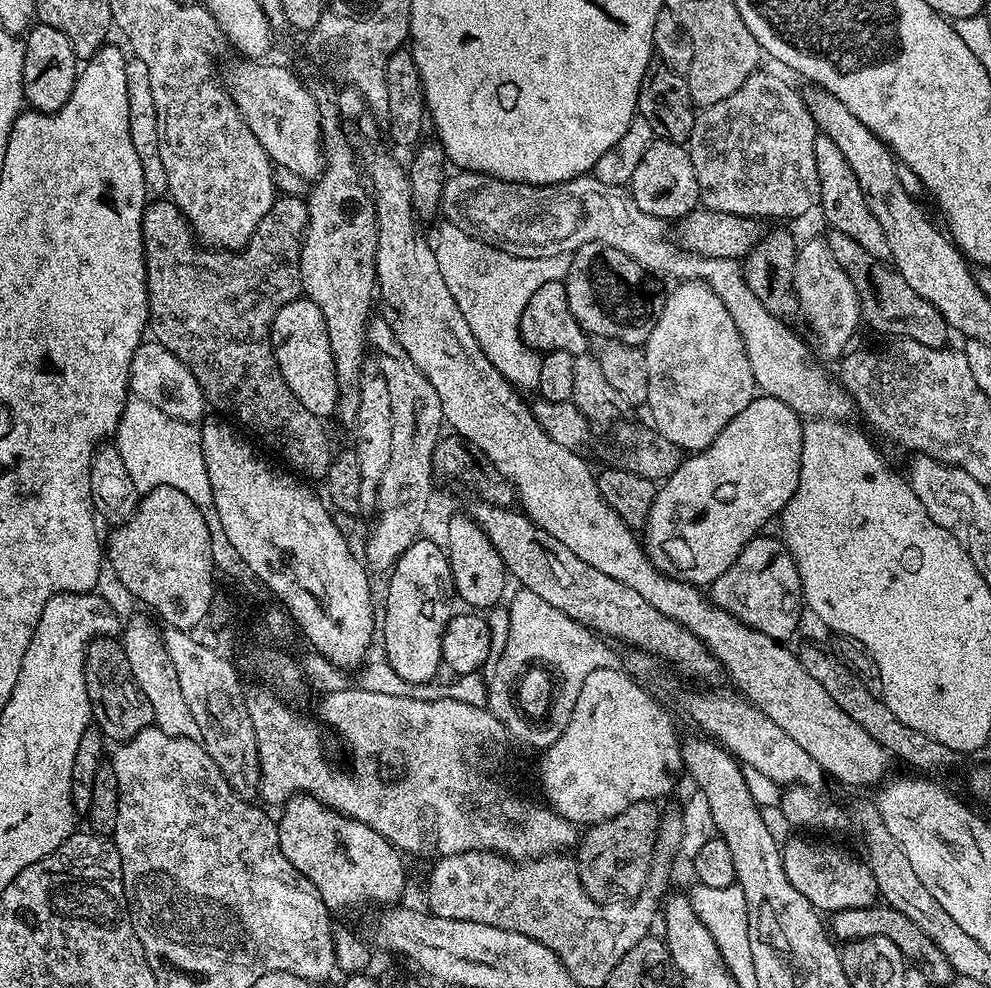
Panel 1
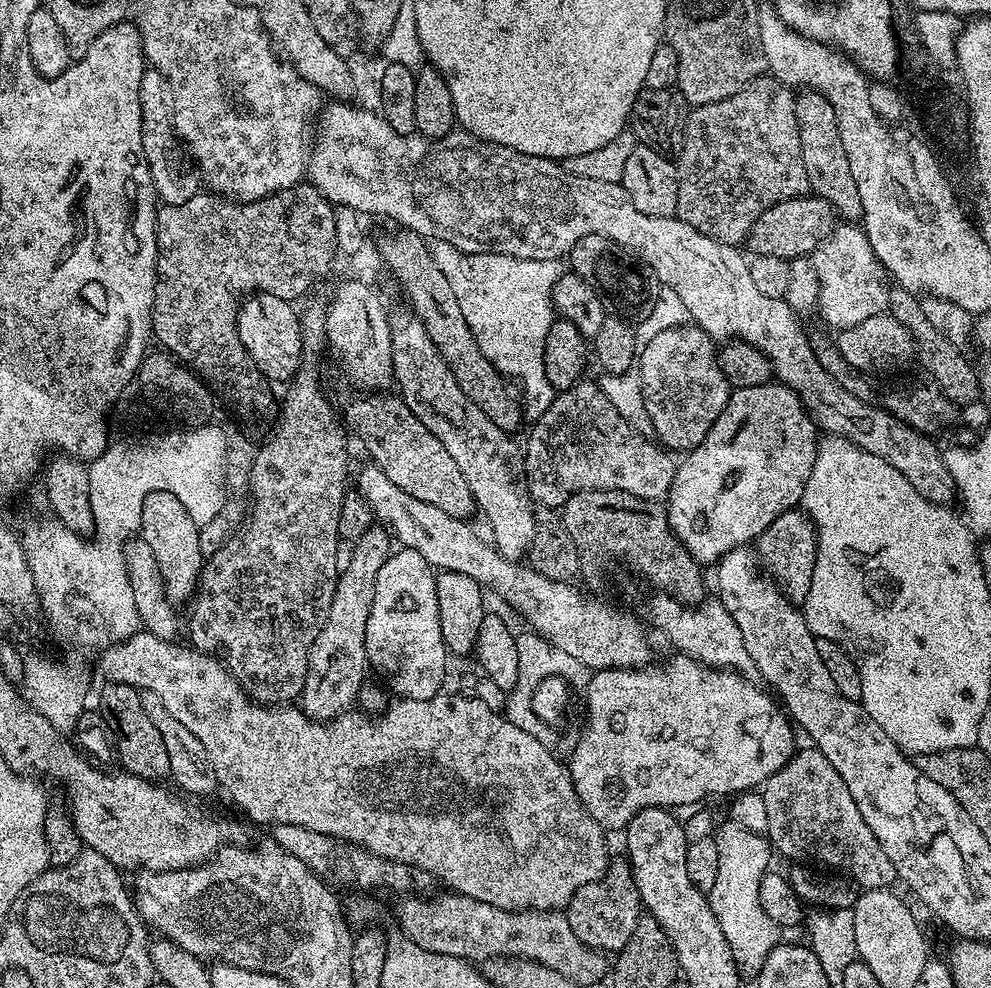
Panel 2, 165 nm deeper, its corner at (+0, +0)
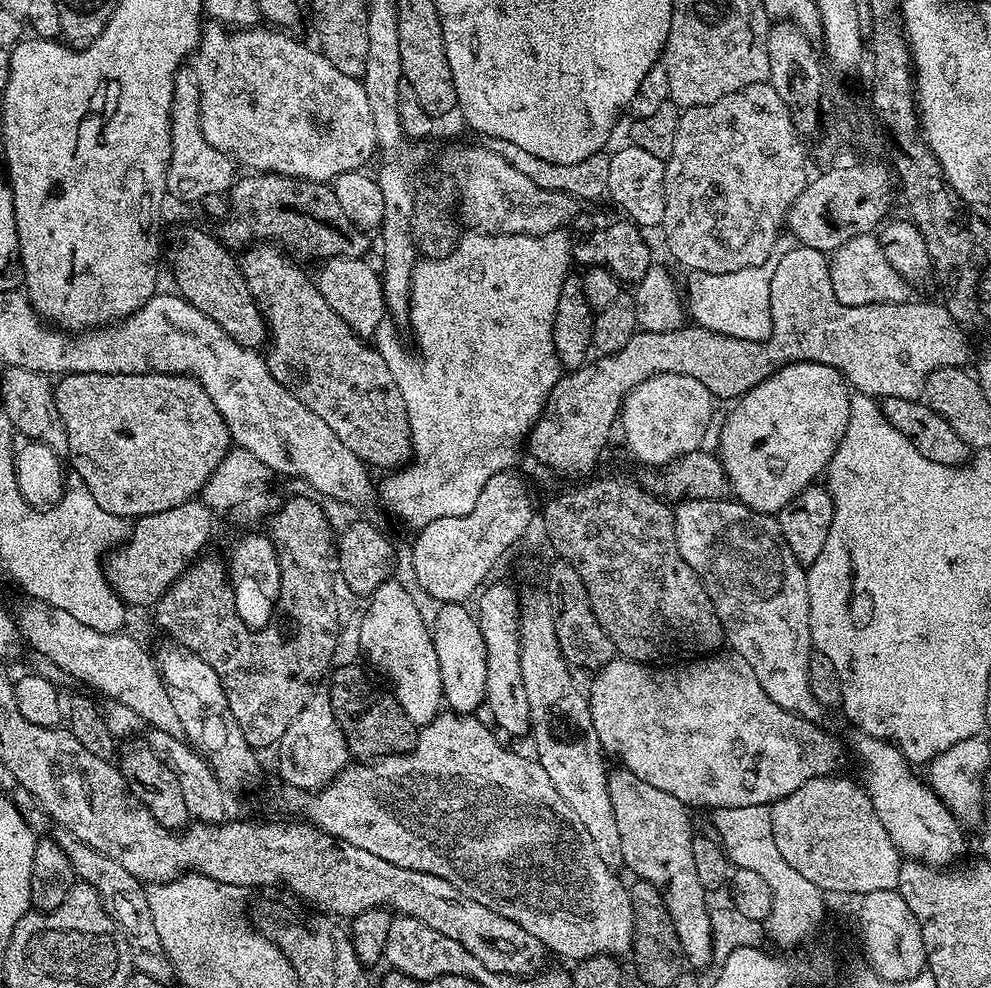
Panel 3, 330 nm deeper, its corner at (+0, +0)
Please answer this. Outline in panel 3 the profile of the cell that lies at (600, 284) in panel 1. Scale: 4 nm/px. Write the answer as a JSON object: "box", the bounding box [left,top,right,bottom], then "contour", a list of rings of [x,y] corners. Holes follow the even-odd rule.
{"box":[570,211,654,286],"contour":[[[577,211],[570,225],[572,259],[588,268],[609,268],[625,285],[632,286],[643,278],[646,270],[654,263],[654,256],[644,241],[645,233],[619,211]]]}

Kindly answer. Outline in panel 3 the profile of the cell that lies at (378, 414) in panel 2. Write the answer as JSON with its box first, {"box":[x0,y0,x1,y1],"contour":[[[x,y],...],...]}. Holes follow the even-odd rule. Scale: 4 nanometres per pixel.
{"box":[238,242,413,470],"contour":[[[257,242],[245,252],[248,253],[244,257],[241,255],[238,260],[240,273],[244,275],[244,280],[248,283],[249,290],[252,291],[252,297],[256,299],[260,312],[268,322],[270,339],[266,344],[266,359],[270,374],[274,374],[274,378],[278,378],[278,382],[282,382],[282,386],[286,386],[286,390],[290,390],[290,394],[294,394],[294,398],[298,398],[298,402],[302,402],[302,406],[310,406],[310,410],[314,410],[314,414],[318,414],[318,418],[322,418],[322,422],[326,422],[326,426],[330,426],[330,430],[334,430],[334,434],[338,434],[339,440],[349,450],[354,450],[356,457],[363,460],[365,464],[373,469],[388,468],[384,470],[396,470],[407,465],[413,459],[410,422],[406,418],[406,402],[402,402],[402,390],[398,390],[398,382],[394,382],[394,374],[390,374],[390,366],[386,366],[386,358],[382,358],[382,354],[376,347],[365,342],[354,330],[350,330],[350,326],[346,326],[346,322],[342,318],[338,318],[338,314],[334,314],[334,310],[330,310],[330,302],[326,302],[326,298],[322,298],[320,289],[314,283],[313,277],[311,280],[296,265],[299,263],[291,255],[285,254],[277,245],[271,242]]]}

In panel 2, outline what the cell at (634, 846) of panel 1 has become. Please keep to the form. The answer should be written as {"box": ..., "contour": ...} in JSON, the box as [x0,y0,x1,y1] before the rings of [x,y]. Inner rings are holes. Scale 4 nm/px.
{"box":[566,859,642,954],"contour":[[[613,859],[602,878],[582,886],[582,890],[578,890],[574,898],[570,898],[566,915],[570,930],[574,930],[574,934],[587,948],[595,948],[601,954],[622,951],[626,942],[630,942],[630,934],[634,934],[634,926],[638,926],[638,918],[642,915],[638,886],[627,859]]]}

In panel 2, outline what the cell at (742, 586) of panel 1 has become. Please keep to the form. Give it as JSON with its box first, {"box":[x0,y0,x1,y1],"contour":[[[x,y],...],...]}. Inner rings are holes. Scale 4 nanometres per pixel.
{"box":[754,510,816,606],"contour":[[[803,510],[782,513],[766,526],[760,539],[755,541],[754,551],[763,571],[776,581],[785,598],[797,606],[803,605],[806,594],[810,594],[816,561],[816,528],[812,519]]]}

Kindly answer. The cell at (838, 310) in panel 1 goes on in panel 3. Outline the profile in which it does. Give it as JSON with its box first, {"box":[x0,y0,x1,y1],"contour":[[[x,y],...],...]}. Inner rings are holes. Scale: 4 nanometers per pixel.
{"box":[828,233,913,306],"contour":[[[873,233],[852,238],[845,246],[831,253],[828,269],[834,298],[838,298],[838,302],[846,306],[906,304],[913,299],[913,285],[903,280],[898,270],[894,270],[894,266],[886,262],[886,254],[882,250],[879,237]]]}

